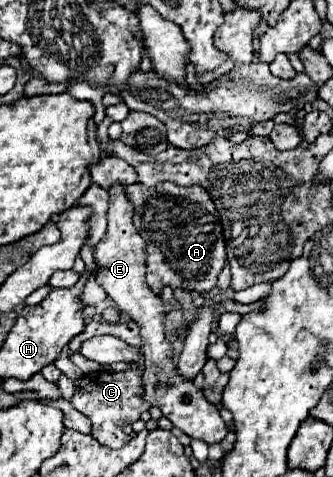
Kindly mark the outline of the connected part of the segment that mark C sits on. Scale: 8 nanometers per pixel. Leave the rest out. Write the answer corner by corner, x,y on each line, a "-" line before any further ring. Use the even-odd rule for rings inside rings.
143,366
125,370
125,372
93,372
75,380
75,394
71,404
91,420
91,436
107,448
121,448
131,438
123,434
125,424
139,420
141,412
149,410
149,404
143,400

